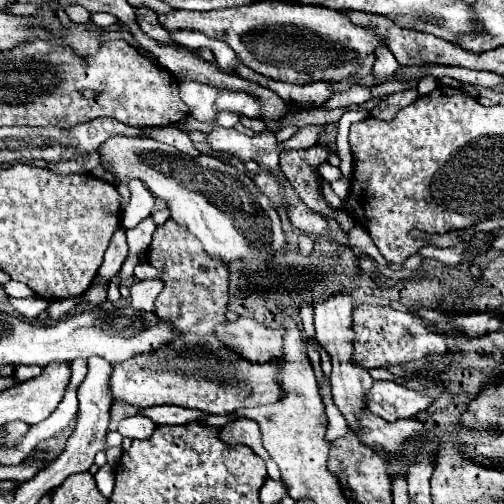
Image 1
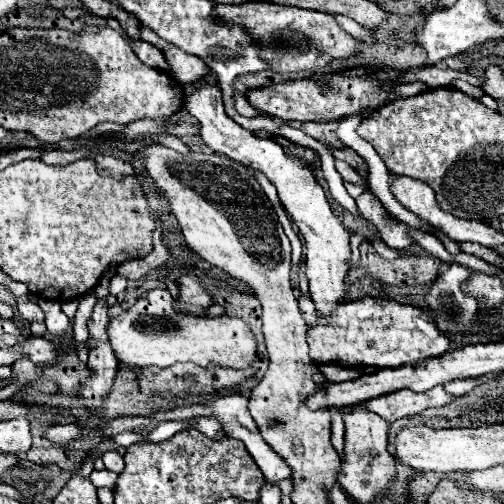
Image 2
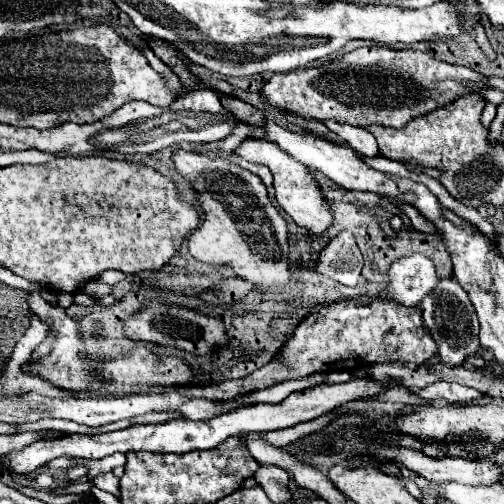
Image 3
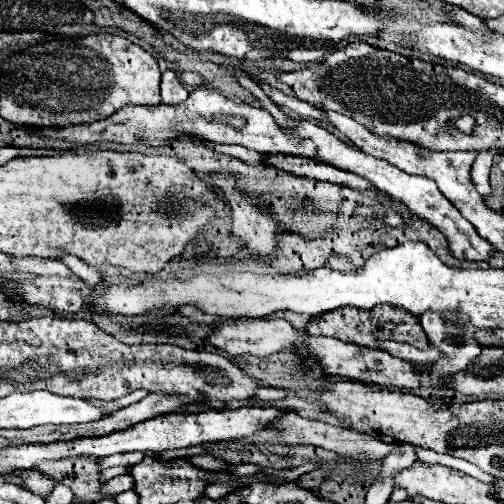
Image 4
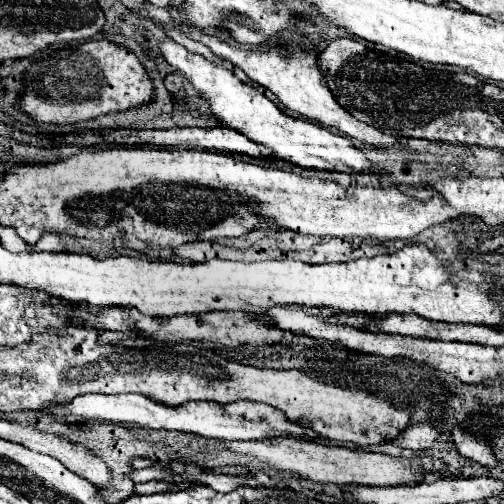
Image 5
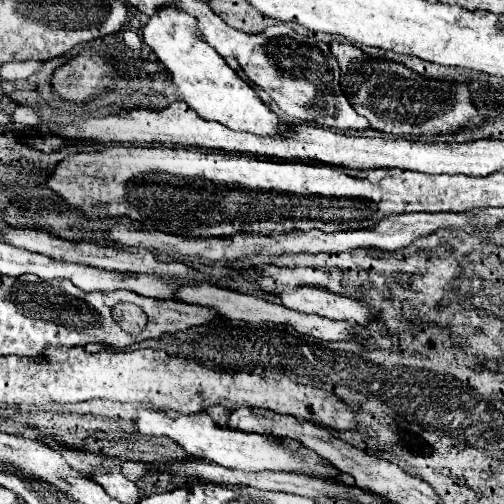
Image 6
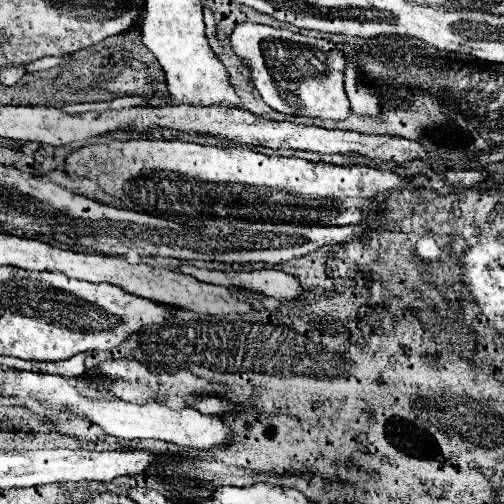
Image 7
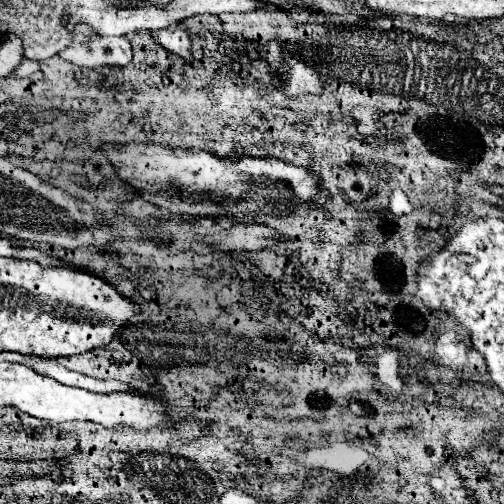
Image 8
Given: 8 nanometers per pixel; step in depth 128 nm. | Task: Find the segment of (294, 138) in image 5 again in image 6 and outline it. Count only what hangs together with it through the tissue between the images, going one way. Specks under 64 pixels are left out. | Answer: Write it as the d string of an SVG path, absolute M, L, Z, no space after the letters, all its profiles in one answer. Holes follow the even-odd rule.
M162 6L142 28L144 42L154 50L164 64L176 90L176 102L186 102L204 120L216 120L232 130L246 130L260 136L272 136L286 130L286 120L280 120L254 94L246 80L242 80L224 58L204 42L198 32L196 16L178 10L176 6Z

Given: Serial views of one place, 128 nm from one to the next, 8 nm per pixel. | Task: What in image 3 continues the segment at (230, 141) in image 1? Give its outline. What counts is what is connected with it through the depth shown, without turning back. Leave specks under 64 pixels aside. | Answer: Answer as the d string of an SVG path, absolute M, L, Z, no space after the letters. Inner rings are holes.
M244 140L236 148L236 154L270 168L270 172L274 176L276 200L298 226L310 230L312 234L322 234L332 224L332 216L328 212L328 206L324 204L324 196L318 188L314 174L308 168L304 168L302 164L296 164L296 160L292 160L290 156L284 156L284 152L280 152L280 148L276 148L276 144L260 144L258 140Z

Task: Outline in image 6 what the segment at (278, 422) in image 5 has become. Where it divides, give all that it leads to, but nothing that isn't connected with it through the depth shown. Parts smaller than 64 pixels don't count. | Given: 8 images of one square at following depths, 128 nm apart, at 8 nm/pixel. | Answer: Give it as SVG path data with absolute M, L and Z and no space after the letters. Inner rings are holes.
M212 406L212 408L208 408L208 410L204 410L208 416L212 416L212 420L216 420L216 424L220 424L220 426L228 426L228 414L230 414L230 410L226 410L226 408L220 408L220 406Z

